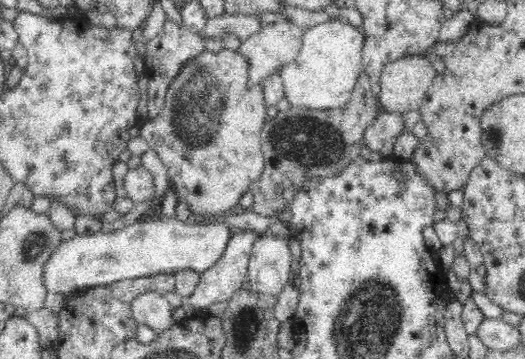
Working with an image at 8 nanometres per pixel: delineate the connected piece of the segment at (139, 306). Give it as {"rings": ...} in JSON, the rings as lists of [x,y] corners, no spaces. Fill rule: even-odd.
{"rings":[[[146,289],[135,297],[130,308],[138,324],[146,324],[157,332],[172,324],[172,308],[163,293]]]}

